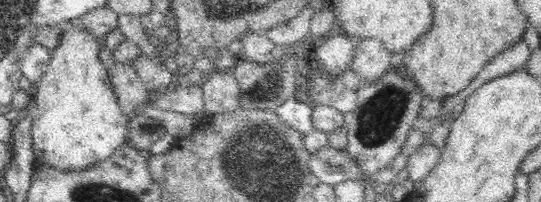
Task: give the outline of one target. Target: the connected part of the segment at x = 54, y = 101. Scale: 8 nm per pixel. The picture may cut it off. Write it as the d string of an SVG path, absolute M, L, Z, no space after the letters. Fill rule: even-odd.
M63 26L63 29L65 32L60 39L60 45L50 53L46 74L40 82L33 85L33 90L30 92L33 97L34 116L29 137L32 138L35 158L42 157L46 164L50 164L57 171L70 173L94 167L96 163L110 157L122 144L128 142L128 123L131 116L122 112L110 84L108 63L100 59L103 41L79 27Z

